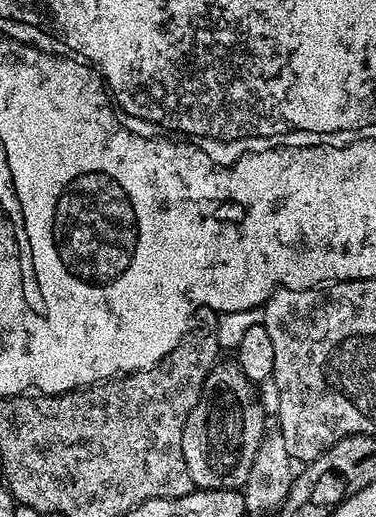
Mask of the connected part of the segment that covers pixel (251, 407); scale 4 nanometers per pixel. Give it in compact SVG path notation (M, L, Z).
M219 363L204 379L204 387L200 391L200 399L196 407L192 407L192 415L188 415L188 423L184 423L184 463L188 463L188 475L192 475L195 489L237 489L241 490L248 479L248 471L252 471L252 459L256 459L256 451L260 447L267 432L266 413L262 410L262 401L258 398L255 382L250 381L244 371L236 363Z

